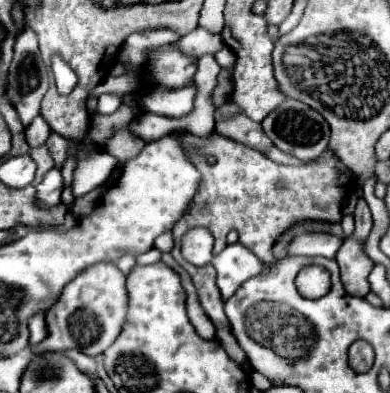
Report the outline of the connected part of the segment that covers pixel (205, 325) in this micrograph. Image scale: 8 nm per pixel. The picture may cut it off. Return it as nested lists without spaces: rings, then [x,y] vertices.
[[[181,275],[181,279],[183,279],[183,287],[187,291],[187,313],[189,313],[191,325],[195,327],[199,337],[215,339],[215,327],[213,327],[211,319],[205,315],[205,311],[203,311],[203,307],[199,303],[199,295],[197,295],[197,289],[195,289],[191,277],[189,275]]]

